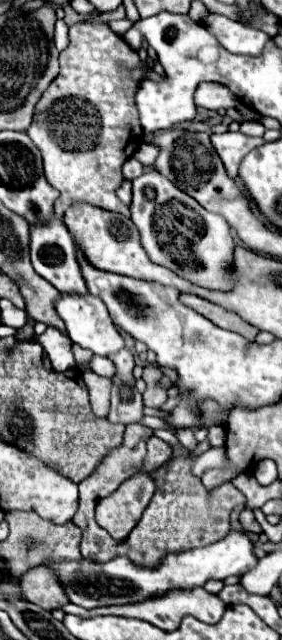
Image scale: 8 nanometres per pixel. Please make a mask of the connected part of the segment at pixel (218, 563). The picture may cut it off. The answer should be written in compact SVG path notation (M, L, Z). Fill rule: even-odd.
M230 529L226 537L220 541L190 549L180 555L168 555L164 563L160 563L156 569L136 567L128 559L118 557L108 563L94 563L94 561L82 561L82 563L48 563L60 581L64 583L68 591L68 599L80 607L92 609L102 605L124 605L124 603L136 603L140 599L146 599L148 595L158 595L176 587L198 587L204 585L208 579L226 579L230 575L244 575L246 571L254 569L258 565L258 557L254 555L254 543L246 531Z

